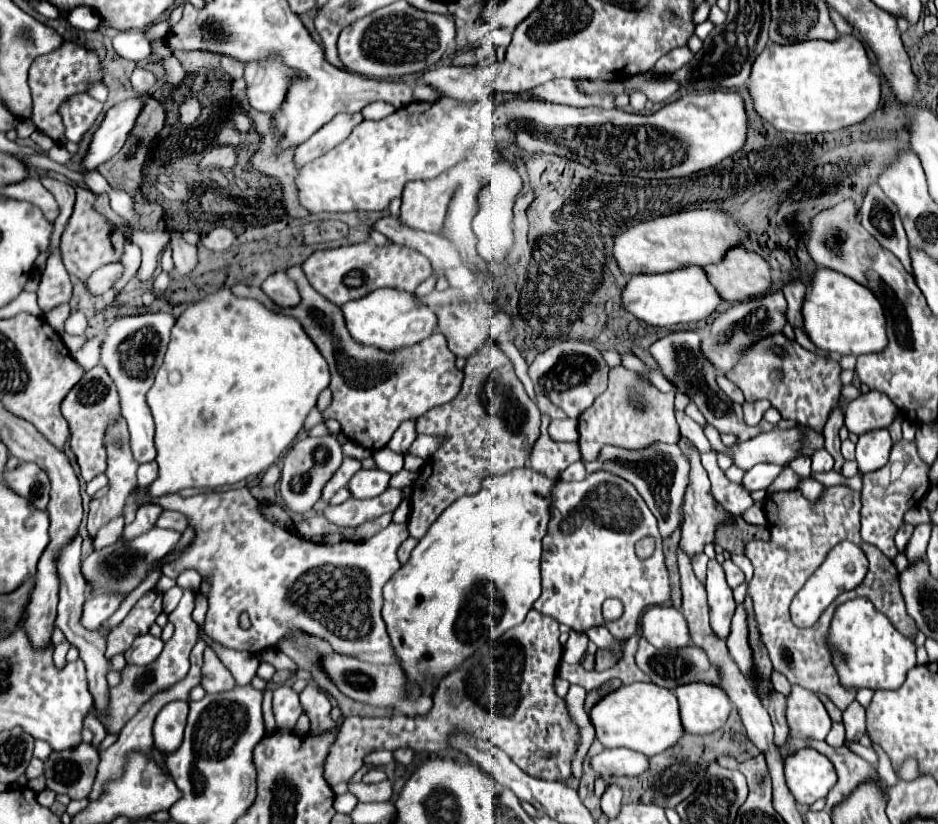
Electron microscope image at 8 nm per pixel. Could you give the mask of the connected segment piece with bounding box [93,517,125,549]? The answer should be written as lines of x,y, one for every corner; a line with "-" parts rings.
123,517
111,521
105,529
101,529
101,533
97,533
97,537
95,537
95,541
93,541
93,549
103,549
103,547
107,547
107,545
117,543
117,541
121,539
123,527
125,527

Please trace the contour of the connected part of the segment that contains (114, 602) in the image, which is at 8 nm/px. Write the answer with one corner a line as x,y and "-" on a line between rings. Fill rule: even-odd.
103,593
87,599
87,605
83,605
83,625
89,629
99,629
101,623
121,607
125,597
125,593

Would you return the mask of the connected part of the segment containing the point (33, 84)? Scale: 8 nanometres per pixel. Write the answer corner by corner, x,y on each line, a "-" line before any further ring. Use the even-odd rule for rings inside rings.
63,41
63,45
47,55
33,61
29,69
29,87
33,91
33,123
35,127
51,137
57,145
65,145
65,127
59,115
59,107
77,93
87,93
93,83
103,83
103,69
97,51
85,49
73,41

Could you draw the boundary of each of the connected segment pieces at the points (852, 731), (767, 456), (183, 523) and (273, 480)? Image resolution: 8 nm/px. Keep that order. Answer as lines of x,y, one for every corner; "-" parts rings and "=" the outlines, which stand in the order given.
853,701
843,711
843,725
845,725
845,741
859,741
865,733
865,707
861,707
857,701
=
705,425
705,435
709,439
709,443
713,445
715,451
727,451
733,459
735,459
735,465
749,471
753,465
759,465
759,463
777,463
777,465
785,465
797,457
803,455
803,445
805,445
805,435
801,433
799,427
791,427
791,429
773,429
769,433
759,433
757,437
745,441
743,445
731,445
731,447
725,447
719,439
719,431
711,425
=
163,511
159,521
157,521
157,527
185,531
189,527
189,519
183,513
177,513
177,511
=
277,465
271,466
264,474
262,480
259,483
260,487
266,488
271,485
275,485
281,476
280,467

